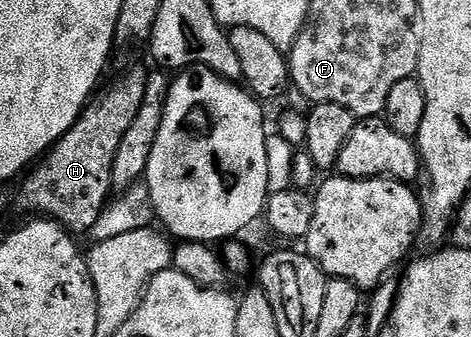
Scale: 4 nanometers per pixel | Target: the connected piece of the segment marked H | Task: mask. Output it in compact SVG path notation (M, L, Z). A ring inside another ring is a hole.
M131 68L103 93L100 91L75 119L73 127L30 169L23 193L17 196L18 203L20 200L31 214L62 224L72 234L90 233L112 195L113 158L117 158L117 146L121 146L121 138L125 138L145 102L147 77L146 71Z

